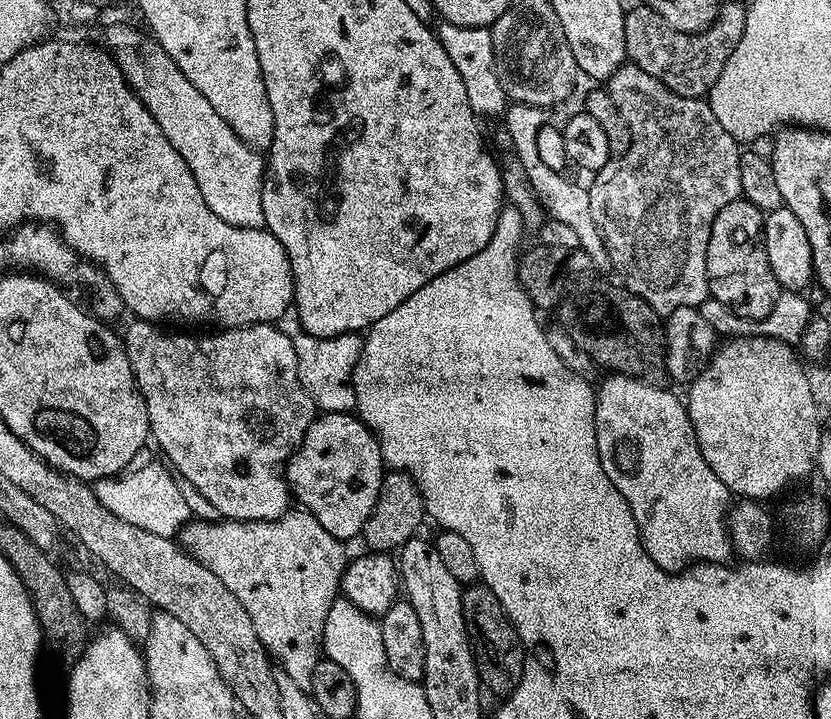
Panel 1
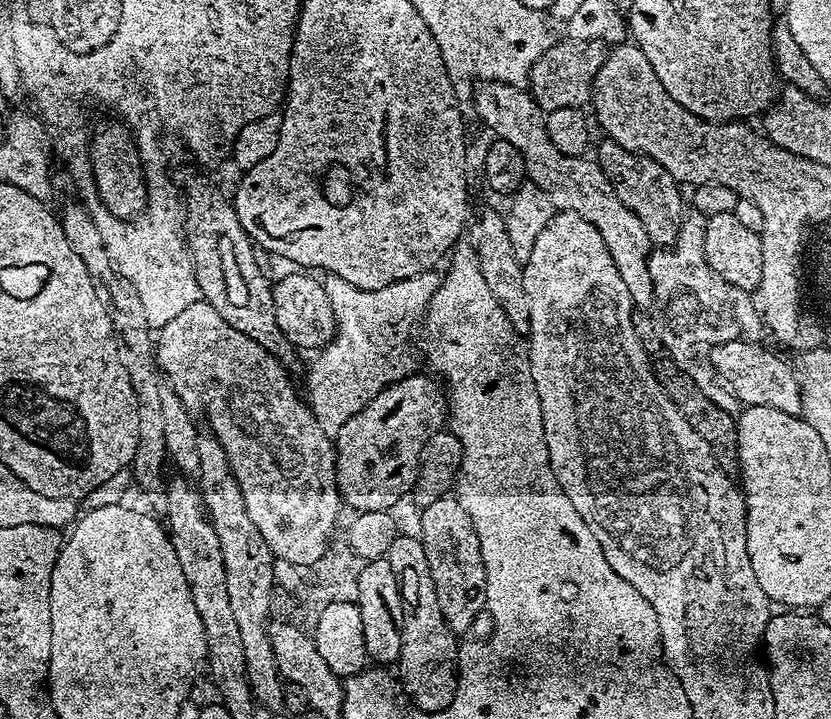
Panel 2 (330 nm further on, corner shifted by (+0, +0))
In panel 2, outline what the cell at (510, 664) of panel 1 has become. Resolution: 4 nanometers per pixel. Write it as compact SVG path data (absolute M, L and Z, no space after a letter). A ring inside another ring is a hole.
M449 494L419 509L420 532L418 538L426 550L426 562L430 566L430 578L434 578L434 590L438 590L438 606L442 606L442 618L457 634L468 632L472 623L485 611L486 566L482 562L482 550L478 534L470 522L470 514L462 510L455 495Z

